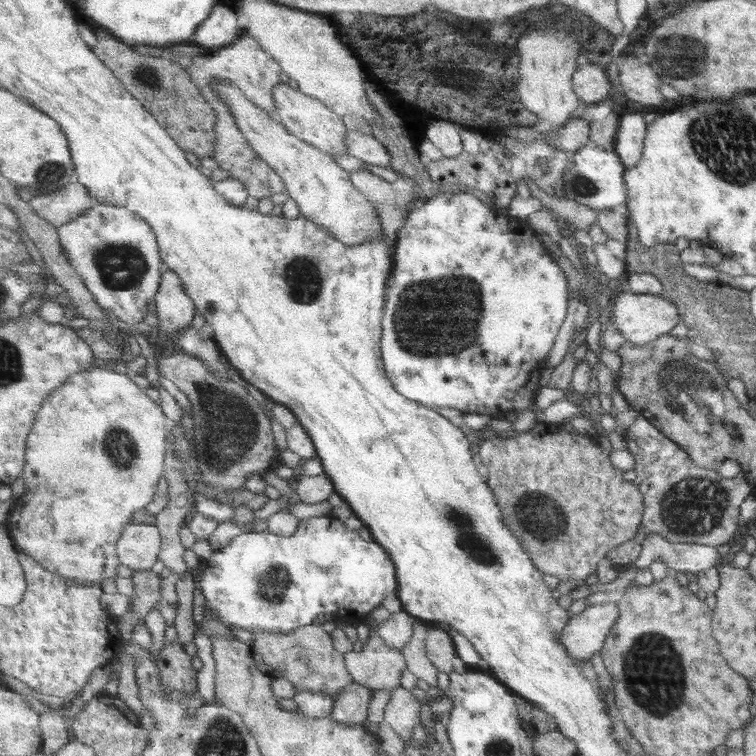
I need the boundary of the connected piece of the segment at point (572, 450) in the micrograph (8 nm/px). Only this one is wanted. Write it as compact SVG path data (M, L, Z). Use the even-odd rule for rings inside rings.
M538 420L532 429L524 431L520 437L499 440L497 438L483 441L480 446L480 457L489 469L489 483L494 494L502 502L502 510L506 510L506 522L510 522L510 530L516 536L522 538L521 543L526 552L530 555L530 560L544 574L558 577L560 580L583 580L590 574L596 572L598 563L614 550L619 544L632 540L639 529L644 514L644 499L638 487L630 481L624 479L624 472L613 468L610 463L610 451L602 449L599 445L598 437L586 437L578 433L570 434L562 428L562 423L546 423Z

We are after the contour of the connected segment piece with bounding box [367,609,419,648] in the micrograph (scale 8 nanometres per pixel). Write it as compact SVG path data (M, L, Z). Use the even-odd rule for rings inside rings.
M406 610L392 614L388 620L378 626L367 626L372 629L376 629L380 636L388 643L388 646L395 648L403 648L414 638L415 626L418 623L419 618L410 614Z

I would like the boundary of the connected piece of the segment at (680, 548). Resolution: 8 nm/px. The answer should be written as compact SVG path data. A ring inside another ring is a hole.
M652 533L645 538L643 542L643 549L640 556L633 562L633 565L638 569L643 569L652 564L654 560L659 560L664 562L669 568L671 574L682 572L686 574L687 572L696 575L699 572L708 570L712 567L719 567L719 565L725 561L717 551L717 547L711 547L701 544L690 544L690 543L674 543L668 542L665 538L662 538L659 534Z

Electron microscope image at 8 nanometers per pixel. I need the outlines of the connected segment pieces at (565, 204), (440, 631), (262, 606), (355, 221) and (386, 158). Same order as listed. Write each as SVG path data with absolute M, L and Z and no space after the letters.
M528 177L524 178L529 185L530 194L537 198L546 210L553 212L555 216L564 218L570 224L576 224L578 229L588 230L597 222L597 210L584 206L575 200L564 197L555 197L540 190Z
M443 625L429 627L427 636L429 657L440 671L450 674L454 670L454 658L459 656L454 637Z
M327 514L321 517L312 517L310 519L302 519L298 532L294 536L282 536L270 530L256 532L246 529L238 538L232 541L230 546L214 552L214 554L206 561L205 570L200 578L200 586L206 597L207 604L210 609L214 610L219 617L219 621L225 624L232 624L240 628L258 632L282 632L290 634L293 630L302 626L314 624L314 620L322 614L342 614L342 616L364 616L369 617L371 612L376 608L383 606L384 600L394 597L399 592L399 580L397 573L397 564L390 556L385 546L382 546L376 540L366 540L360 536L359 531L350 530L342 519L334 514Z
M218 83L215 90L231 106L249 146L285 179L288 194L297 202L301 215L322 225L351 247L384 237L378 212L380 205L372 202L354 184L351 172L338 164L337 157L294 136L279 117L259 107L234 83Z
M357 128L349 129L347 135L346 145L348 145L349 153L352 156L361 158L364 162L394 170L390 150L380 140L376 140L374 135L364 134Z

